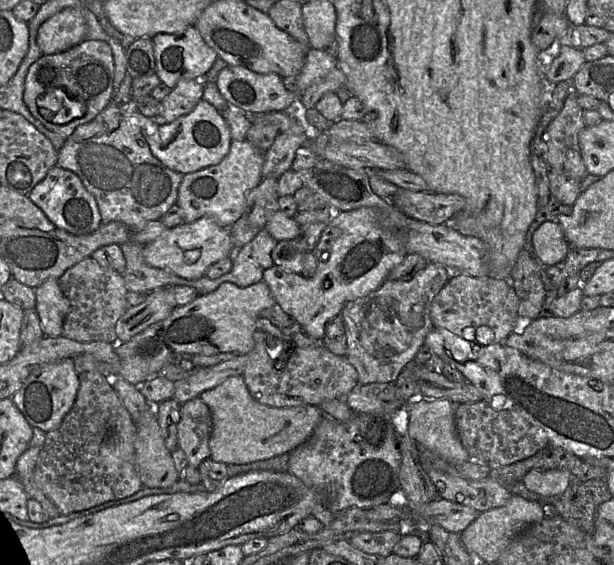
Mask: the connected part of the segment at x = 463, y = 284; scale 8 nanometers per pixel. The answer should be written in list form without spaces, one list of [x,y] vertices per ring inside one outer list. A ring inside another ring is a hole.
[[[454,274],[431,303],[430,318],[434,329],[446,329],[454,335],[480,345],[503,344],[519,317],[519,298],[506,279],[476,278]]]

